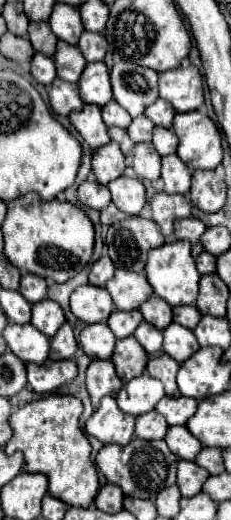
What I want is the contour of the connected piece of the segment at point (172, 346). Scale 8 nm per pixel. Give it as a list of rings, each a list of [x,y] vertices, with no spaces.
[[[171,323],[163,331],[163,351],[167,355],[171,355],[175,361],[183,363],[197,349],[199,349],[199,343],[197,343],[197,339],[195,339],[191,329],[185,329],[185,327],[177,325],[177,323]]]

